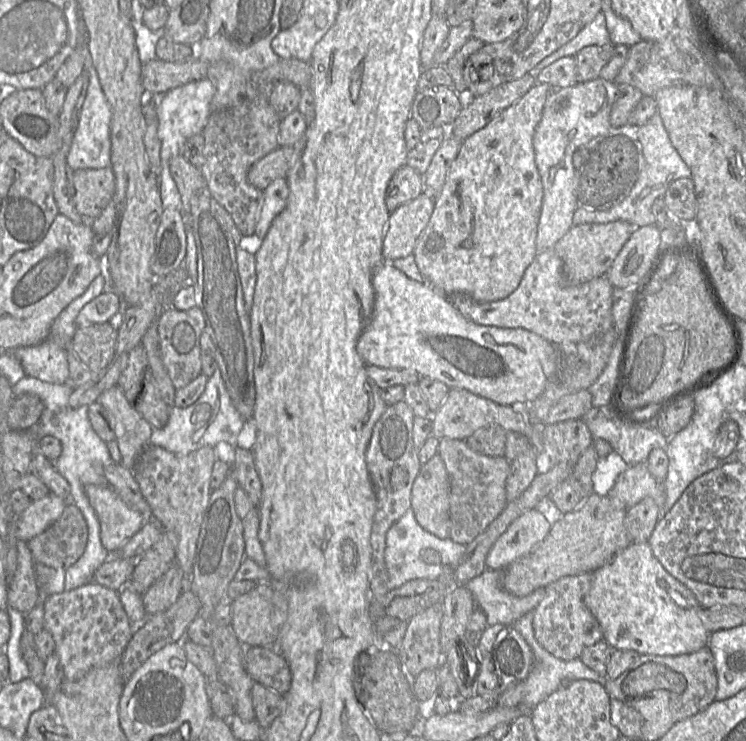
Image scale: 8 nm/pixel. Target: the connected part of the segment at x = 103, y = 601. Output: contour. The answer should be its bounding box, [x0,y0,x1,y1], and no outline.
[43,581,132,681]

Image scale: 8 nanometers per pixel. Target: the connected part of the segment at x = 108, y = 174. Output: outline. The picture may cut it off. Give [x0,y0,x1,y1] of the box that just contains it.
[72,167,115,220]

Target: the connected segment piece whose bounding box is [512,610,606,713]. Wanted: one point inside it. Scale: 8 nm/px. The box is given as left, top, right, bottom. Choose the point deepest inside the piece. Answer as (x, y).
(548, 673)

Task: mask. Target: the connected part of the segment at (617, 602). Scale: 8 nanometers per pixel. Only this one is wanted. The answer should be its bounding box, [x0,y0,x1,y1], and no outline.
[584,543,710,656]

